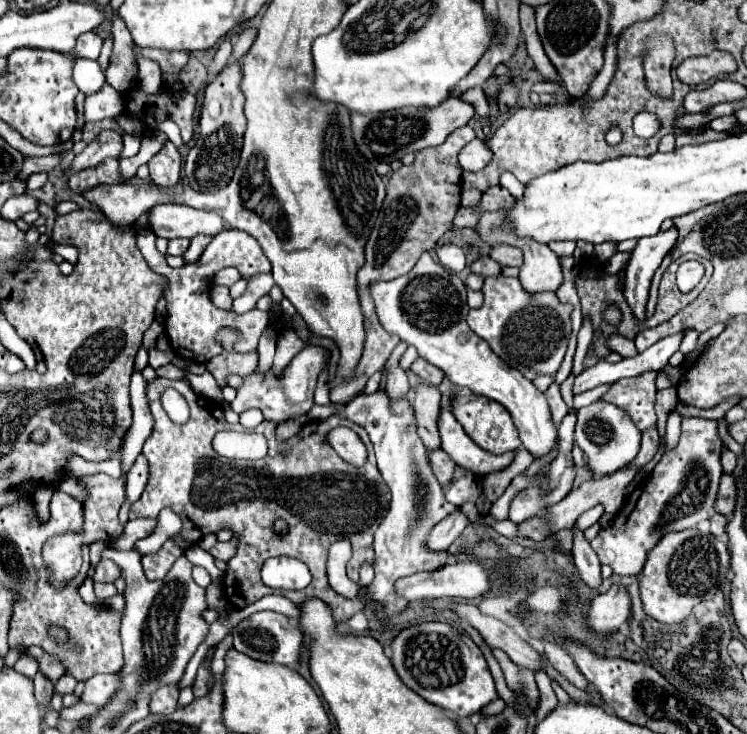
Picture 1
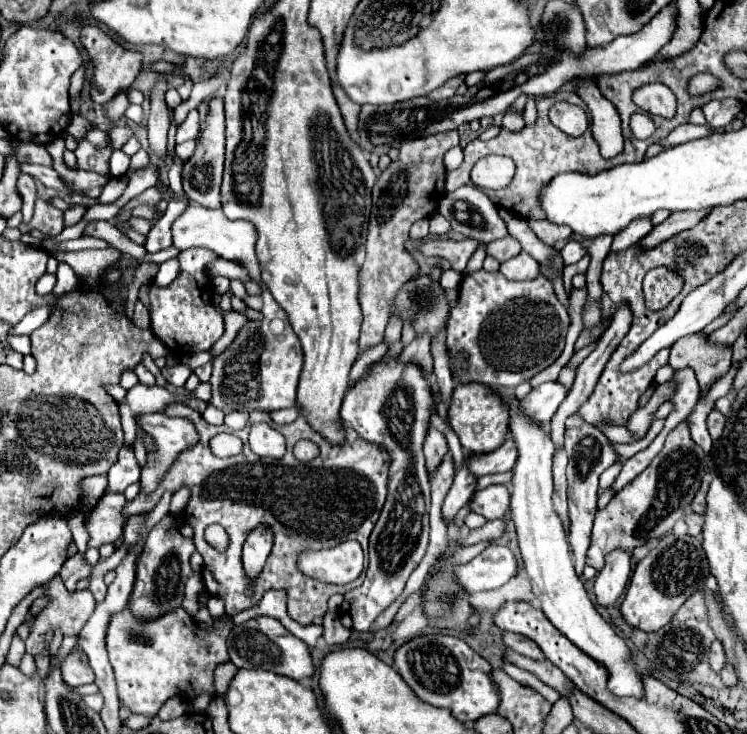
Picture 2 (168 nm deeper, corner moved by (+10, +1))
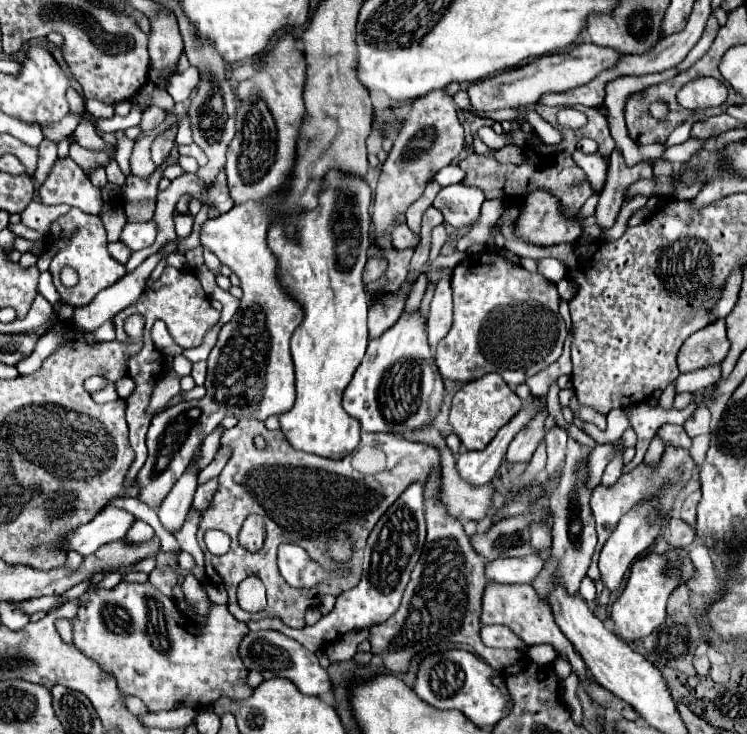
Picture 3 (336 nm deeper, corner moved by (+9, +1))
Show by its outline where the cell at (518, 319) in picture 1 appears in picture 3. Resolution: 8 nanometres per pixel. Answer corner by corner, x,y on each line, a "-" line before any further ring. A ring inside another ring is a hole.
490,250
468,254
452,272
452,294
452,328
436,348
442,378
470,382
496,372
514,388
562,354
568,332
558,314
560,296
554,282
510,262
504,254

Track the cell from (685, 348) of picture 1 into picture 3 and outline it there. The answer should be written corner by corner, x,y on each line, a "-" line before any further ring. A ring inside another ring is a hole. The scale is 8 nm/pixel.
718,318
710,326
694,332
678,352
678,368
680,372
692,372
696,368
720,364
730,350
730,342
726,338
726,322

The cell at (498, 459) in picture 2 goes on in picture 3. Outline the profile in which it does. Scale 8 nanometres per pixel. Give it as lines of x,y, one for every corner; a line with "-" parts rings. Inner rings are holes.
540,410
538,418
534,418
534,422
530,422
530,426
526,426
526,430
520,430
514,440
508,446
506,452
506,462
528,462
534,454
534,450
538,448
538,444
544,440
544,422
546,422
548,412

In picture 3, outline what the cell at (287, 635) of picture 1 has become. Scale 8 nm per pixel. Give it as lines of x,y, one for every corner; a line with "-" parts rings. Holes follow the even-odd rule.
258,630
258,632
250,632
248,636
244,636
242,644
240,644
240,658
246,664
248,670
256,670
260,672
266,680
270,678
288,678
290,682
294,682
294,686
308,696
322,696
322,694
330,694
332,692
332,682
326,674
326,670
318,664
318,658
314,652
306,650
300,642
286,638
280,632
274,630

